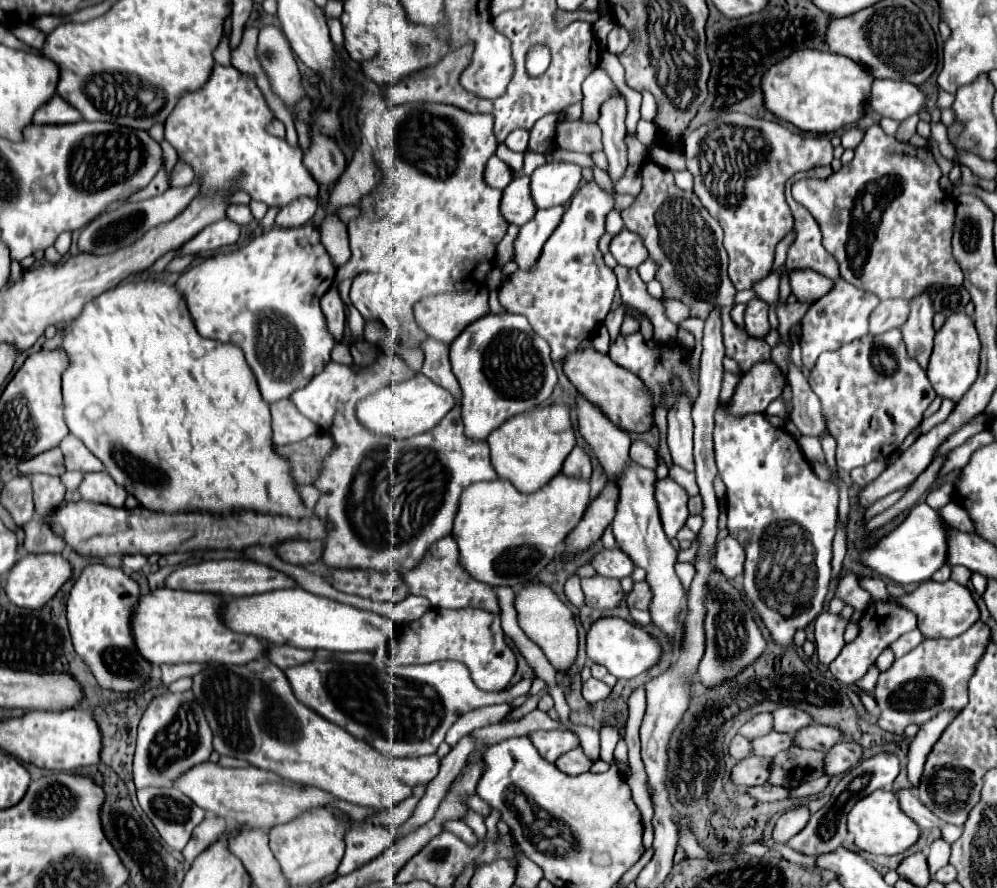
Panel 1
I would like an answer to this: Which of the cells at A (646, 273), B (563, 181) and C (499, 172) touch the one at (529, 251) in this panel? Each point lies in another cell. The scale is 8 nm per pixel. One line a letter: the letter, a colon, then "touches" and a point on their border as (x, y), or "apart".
A: apart
B: touches (551, 207)
C: apart

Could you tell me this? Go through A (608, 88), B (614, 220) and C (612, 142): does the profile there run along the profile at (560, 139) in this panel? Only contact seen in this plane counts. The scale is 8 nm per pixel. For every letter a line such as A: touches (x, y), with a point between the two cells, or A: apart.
A: touches (587, 121)
B: apart
C: touches (600, 134)

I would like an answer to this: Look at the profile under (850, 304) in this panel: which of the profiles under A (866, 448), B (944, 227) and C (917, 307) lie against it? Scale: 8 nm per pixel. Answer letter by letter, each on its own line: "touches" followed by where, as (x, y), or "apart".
A: touches (837, 349)
B: touches (860, 289)
C: apart

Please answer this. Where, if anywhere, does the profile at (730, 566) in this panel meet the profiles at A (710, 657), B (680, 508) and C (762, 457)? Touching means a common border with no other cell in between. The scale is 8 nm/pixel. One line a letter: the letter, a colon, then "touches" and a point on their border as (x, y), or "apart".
A: touches (724, 575)
B: apart
C: touches (743, 551)

